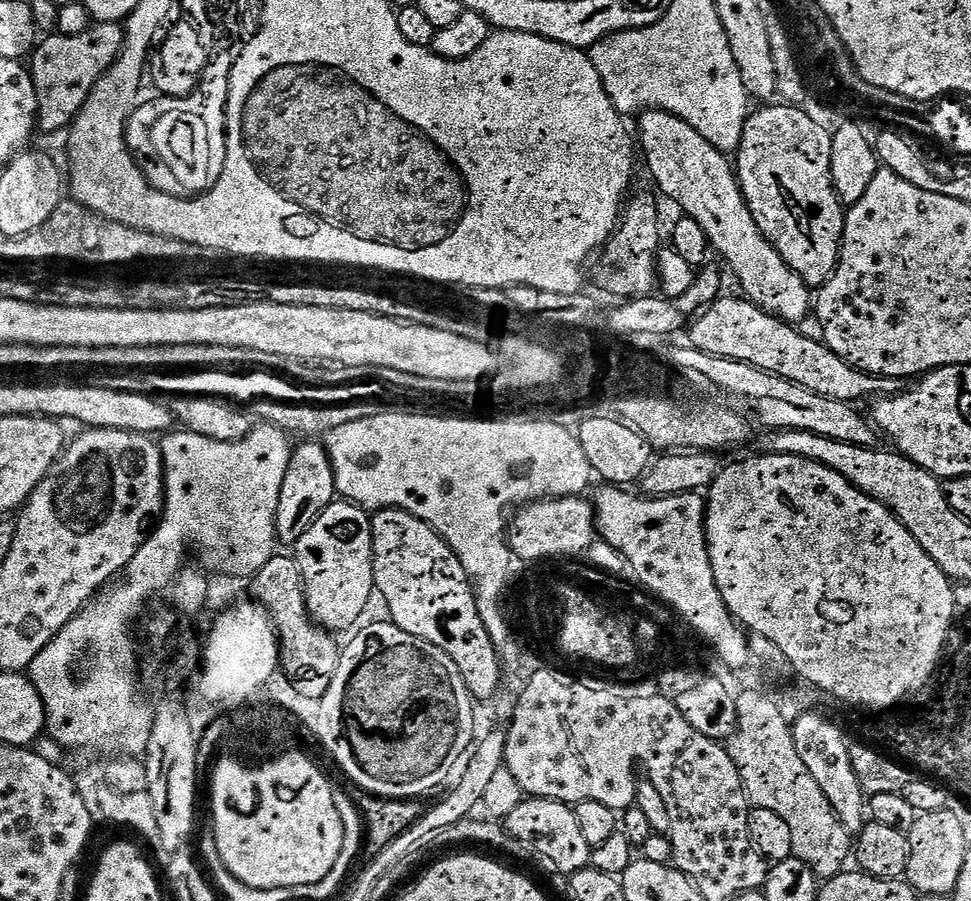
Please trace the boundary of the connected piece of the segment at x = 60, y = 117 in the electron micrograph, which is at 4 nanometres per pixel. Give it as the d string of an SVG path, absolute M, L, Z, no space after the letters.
M93 23L82 34L73 36L61 36L52 34L47 37L44 44L44 65L40 68L40 76L35 77L36 81L36 119L39 131L45 134L67 129L75 121L76 117L85 111L86 105L93 99L92 91L96 88L96 83L107 74L120 59L126 48L126 32L119 23L102 24Z

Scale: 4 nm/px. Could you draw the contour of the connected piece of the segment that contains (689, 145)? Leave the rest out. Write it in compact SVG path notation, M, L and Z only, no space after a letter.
M649 109L641 111L639 116L640 140L644 143L642 158L649 177L660 176L660 180L676 192L676 198L680 196L675 203L684 200L678 206L679 211L695 226L712 232L708 243L715 251L717 248L724 255L725 262L736 271L736 280L744 291L741 293L750 303L785 322L795 319L794 297L797 317L809 315L809 285L786 266L785 260L760 233L760 227L750 219L737 173L725 153L706 142L688 123L668 112Z

